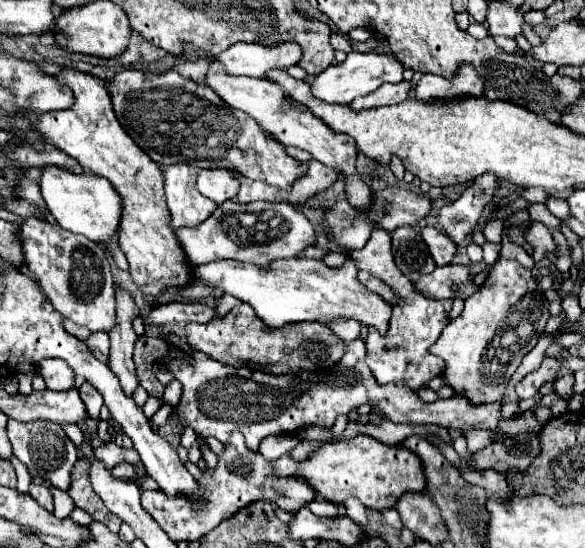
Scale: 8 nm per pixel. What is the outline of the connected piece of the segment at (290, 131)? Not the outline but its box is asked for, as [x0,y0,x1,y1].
[207,63,371,207]

